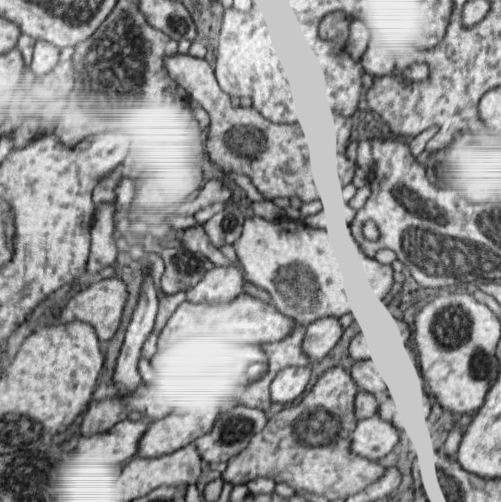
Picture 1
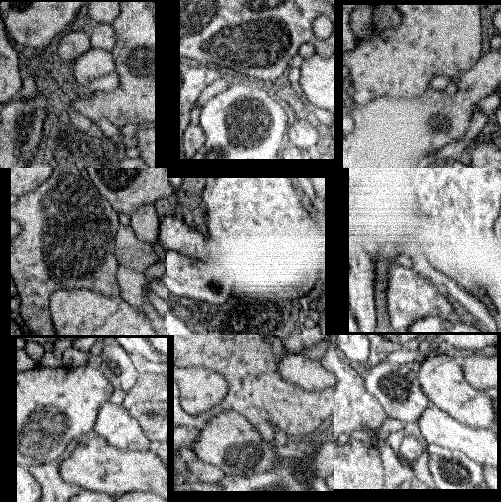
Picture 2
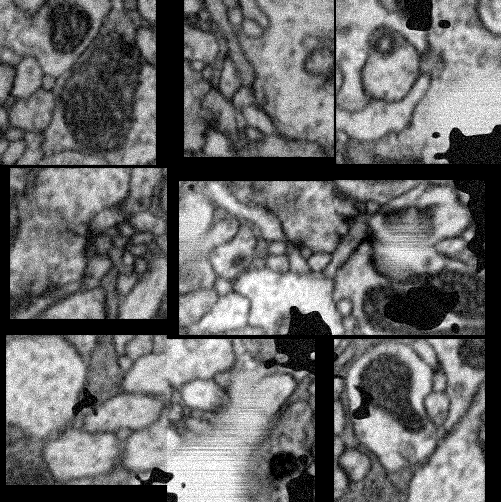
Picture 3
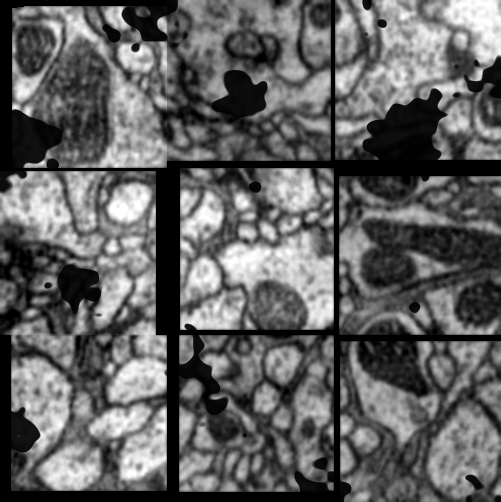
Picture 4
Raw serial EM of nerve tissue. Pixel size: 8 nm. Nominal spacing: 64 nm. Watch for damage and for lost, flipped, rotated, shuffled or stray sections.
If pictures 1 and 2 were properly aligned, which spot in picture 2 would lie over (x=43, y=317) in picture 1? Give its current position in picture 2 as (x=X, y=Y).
(x=461, y=313)

